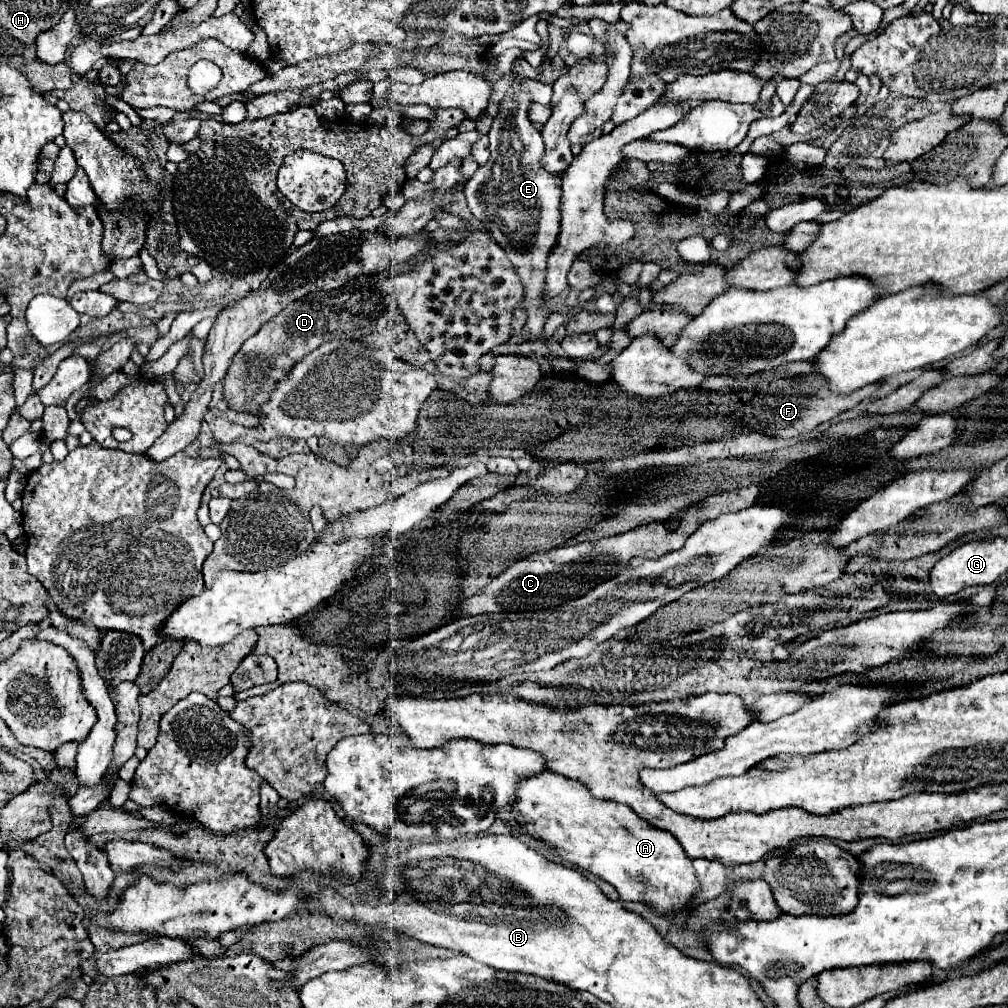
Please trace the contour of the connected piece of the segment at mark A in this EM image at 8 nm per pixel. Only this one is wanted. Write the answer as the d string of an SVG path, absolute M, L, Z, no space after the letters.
M541 770L533 776L519 780L517 790L515 790L515 802L511 804L509 810L511 810L513 818L521 826L525 826L529 836L551 844L553 848L557 848L557 852L561 854L563 860L567 860L567 862L575 864L577 868L587 870L587 872L595 874L597 878L615 886L621 900L643 902L643 904L651 906L653 910L657 910L659 914L667 916L671 920L671 924L677 926L679 930L685 928L687 920L693 914L693 908L689 908L689 904L699 888L699 880L695 876L691 858L685 854L681 844L669 832L663 832L659 828L651 826L649 822L639 818L627 804L593 798L589 794L589 790L585 790L585 786L581 786L579 782L575 782L571 778L563 778L561 774L555 774L549 770Z

